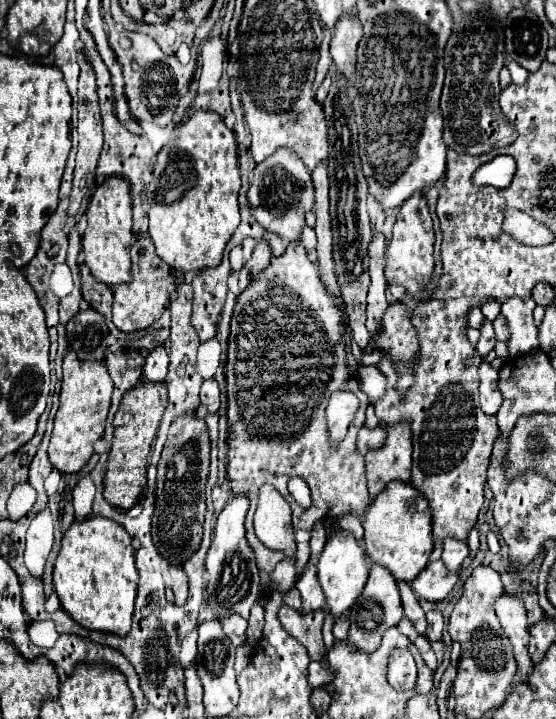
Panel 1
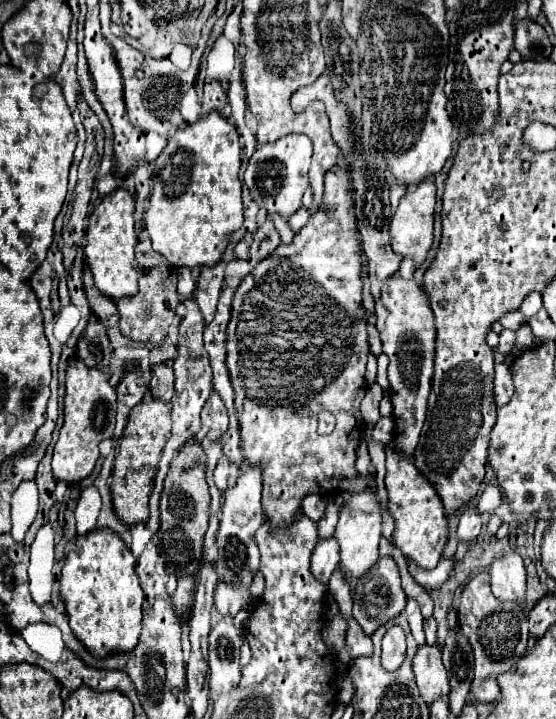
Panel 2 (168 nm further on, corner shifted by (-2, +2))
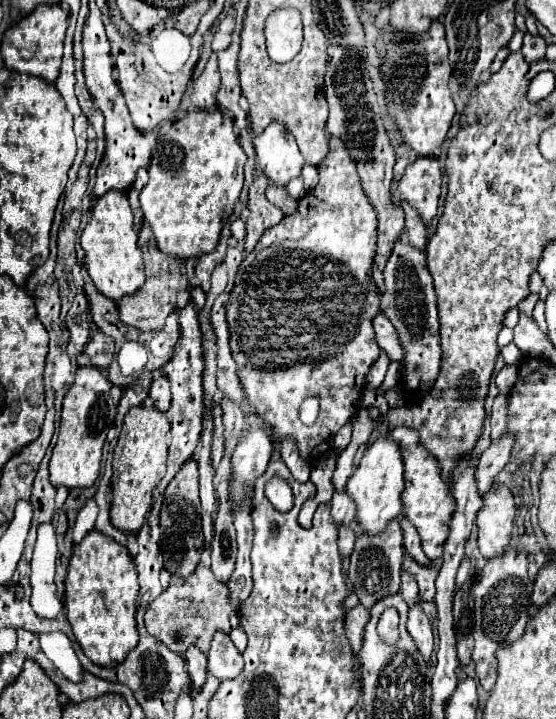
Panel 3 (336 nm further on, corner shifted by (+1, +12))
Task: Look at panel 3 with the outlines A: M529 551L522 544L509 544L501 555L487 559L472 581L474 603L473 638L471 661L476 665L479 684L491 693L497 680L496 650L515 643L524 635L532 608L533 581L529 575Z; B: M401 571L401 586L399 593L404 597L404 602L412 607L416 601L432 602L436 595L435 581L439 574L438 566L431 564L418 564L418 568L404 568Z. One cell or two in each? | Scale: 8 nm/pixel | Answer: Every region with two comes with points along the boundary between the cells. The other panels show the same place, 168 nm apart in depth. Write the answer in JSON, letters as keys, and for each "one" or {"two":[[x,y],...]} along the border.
{"A":"one","B":{"two":[[407,572],[411,574],[417,583],[419,600]]}}

